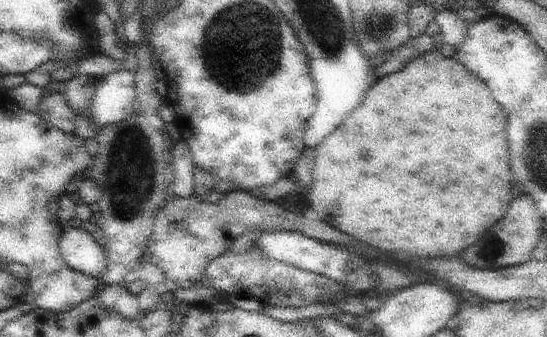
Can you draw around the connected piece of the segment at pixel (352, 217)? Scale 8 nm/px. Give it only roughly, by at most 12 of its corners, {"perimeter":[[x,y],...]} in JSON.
{"perimeter":[[433,50],[315,149],[311,214],[454,258],[513,203],[508,115]]}

